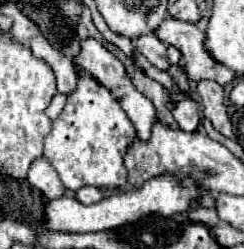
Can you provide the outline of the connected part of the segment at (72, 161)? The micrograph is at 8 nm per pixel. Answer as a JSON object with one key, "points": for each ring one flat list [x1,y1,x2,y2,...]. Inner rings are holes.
{"points":[[91,74,77,78,77,88,67,94,63,112,53,122,53,130,45,138,45,158,55,166,61,182,69,190,85,184,97,188,121,188,127,182,123,156,135,142,135,128,117,98]]}

